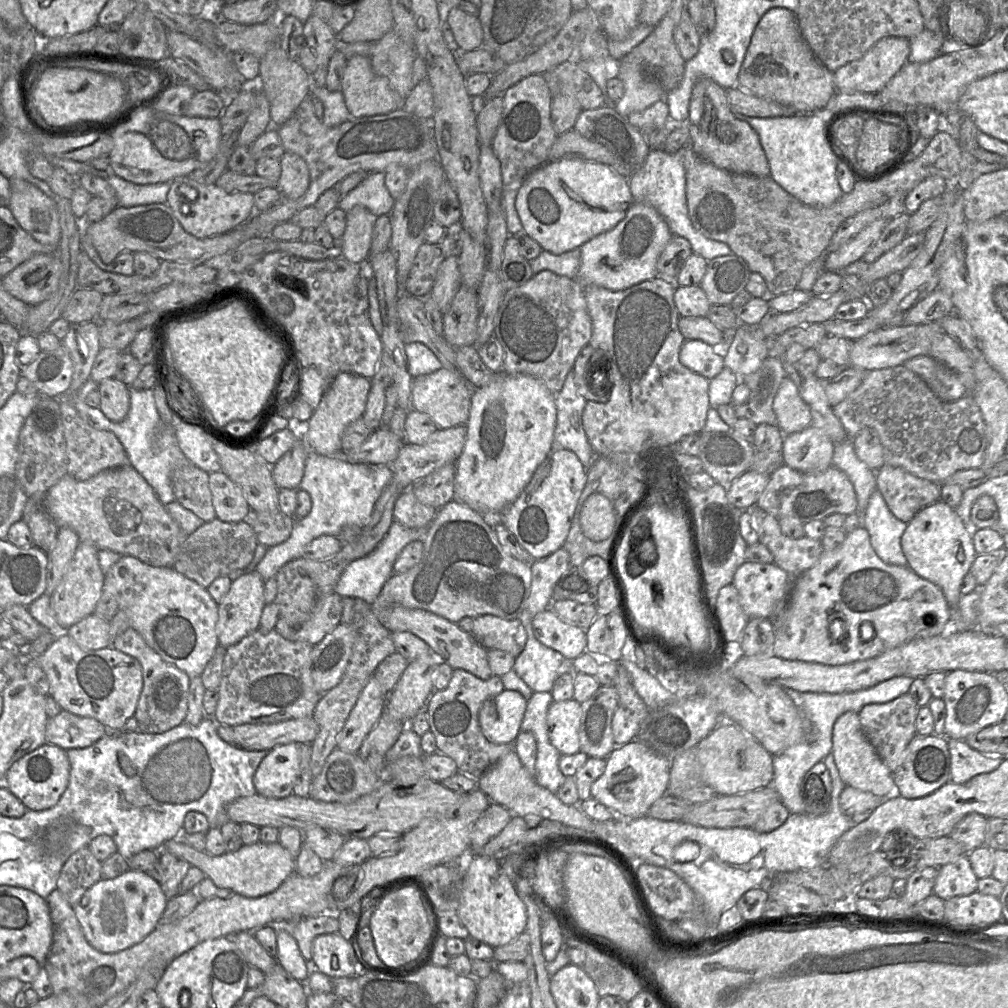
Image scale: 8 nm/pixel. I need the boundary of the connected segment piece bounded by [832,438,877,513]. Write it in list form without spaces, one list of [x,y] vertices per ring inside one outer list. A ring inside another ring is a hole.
[[[847,438],[843,442],[834,444],[832,465],[843,471],[848,476],[856,493],[858,512],[862,513],[868,505],[871,494],[875,489],[877,489],[875,477],[877,470],[872,470],[864,462],[858,459],[850,438]]]

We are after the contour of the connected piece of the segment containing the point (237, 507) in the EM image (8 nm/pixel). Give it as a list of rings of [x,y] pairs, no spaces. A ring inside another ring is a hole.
[[[224,472],[209,473],[209,488],[216,518],[241,522],[250,517],[250,506],[238,487]]]

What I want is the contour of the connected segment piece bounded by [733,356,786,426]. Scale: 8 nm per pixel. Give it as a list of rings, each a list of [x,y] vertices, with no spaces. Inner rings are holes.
[[[768,356],[757,371],[742,377],[741,381],[749,387],[750,395],[745,404],[733,406],[737,418],[746,418],[756,425],[778,426],[772,405],[785,377],[782,362],[777,356]]]

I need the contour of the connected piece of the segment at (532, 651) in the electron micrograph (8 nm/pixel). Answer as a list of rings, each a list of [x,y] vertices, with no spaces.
[[[525,608],[518,619],[521,621],[527,634],[527,641],[523,651],[516,657],[513,669],[532,692],[550,692],[557,677],[562,673],[565,663],[568,661],[564,656],[539,642],[534,636],[532,619],[529,611]]]

